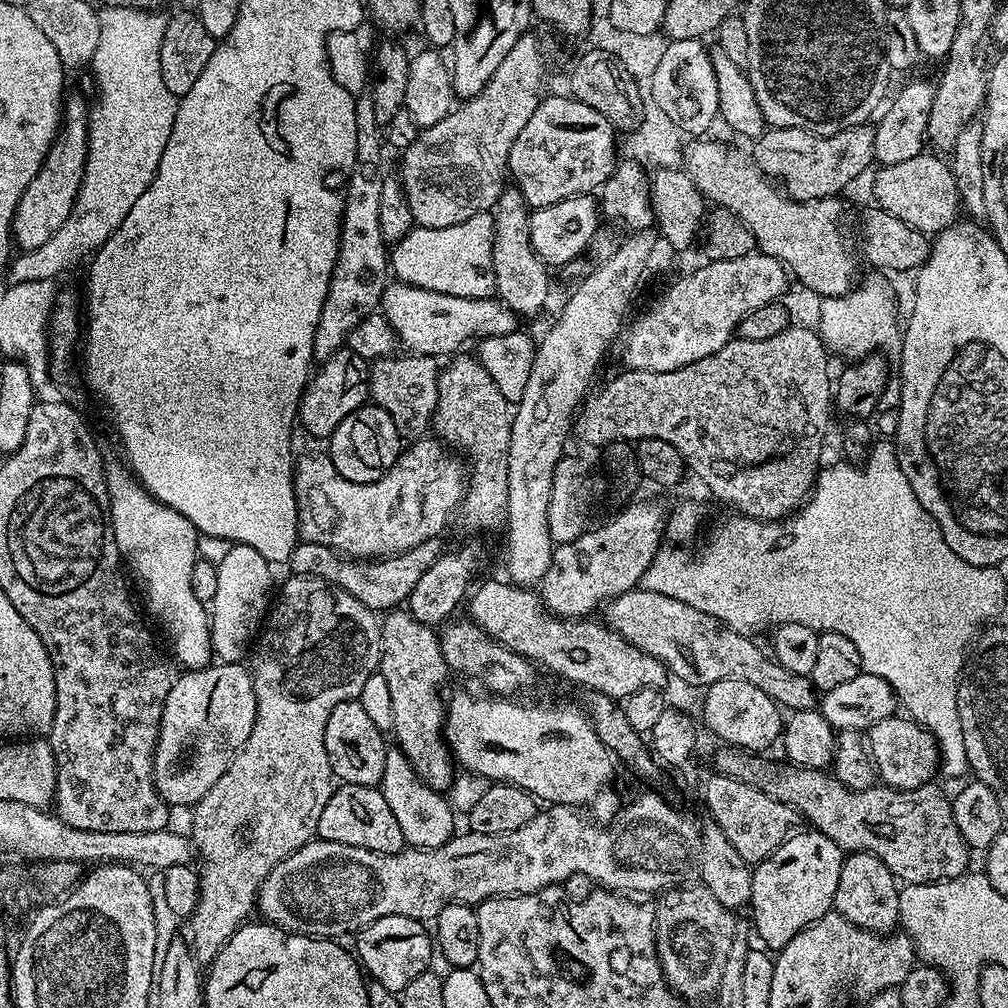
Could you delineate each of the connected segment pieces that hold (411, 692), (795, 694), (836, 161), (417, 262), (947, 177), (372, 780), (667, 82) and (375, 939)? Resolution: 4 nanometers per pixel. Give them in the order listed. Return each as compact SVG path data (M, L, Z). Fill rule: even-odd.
M389 610L383 613L380 626L380 667L378 672L386 680L390 690L393 706L393 724L391 731L396 734L395 743L412 763L420 780L431 788L447 790L454 784L454 757L450 745L444 738L444 721L446 719L446 704L440 701L440 683L446 675L443 654L440 650L439 635L429 625L418 622L406 610Z
M637 586L631 592L613 596L603 605L603 623L617 632L626 642L638 646L646 654L658 658L673 677L699 690L719 680L741 680L758 686L784 710L815 709L818 693L812 681L802 674L794 674L776 663L767 651L755 644L752 636L743 636L724 627L710 614L678 602L666 594L658 594Z
M868 122L829 136L815 136L813 132L797 128L769 127L755 141L754 163L764 176L778 182L793 200L840 196L857 174L873 167L875 133L875 127Z
M446 226L445 228L413 227L408 237L390 252L390 268L401 284L434 290L438 294L470 296L473 298L495 295L494 266L489 263L492 229L476 226Z
M923 152L909 161L883 165L876 170L873 186L875 207L902 218L906 226L914 226L919 232L935 234L957 223L962 205L951 167L935 153Z
M357 699L338 702L338 706L330 710L330 718L326 718L324 734L326 758L330 758L333 777L345 784L367 788L379 785L388 750L384 738L385 733L374 726Z
M673 40L666 46L666 54L662 57L662 62L654 71L654 76L650 83L650 100L662 108L663 113L674 122L675 126L680 126L685 134L692 138L700 138L712 123L717 123L720 114L720 103L718 102L718 80L714 78L714 66L709 49L703 48L700 40Z
M387 916L370 922L370 926L363 928L355 937L354 952L363 971L375 983L399 994L414 982L414 978L418 978L418 974L429 971L432 952L434 956L434 940L429 929L427 932L424 928L427 927L421 921L405 916Z

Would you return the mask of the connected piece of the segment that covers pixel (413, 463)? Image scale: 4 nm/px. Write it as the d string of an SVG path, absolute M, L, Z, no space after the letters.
M420 438L401 451L400 456L390 466L387 473L384 476L378 478L376 481L366 482L352 482L348 481L335 469L335 466L329 460L327 455L322 456L304 456L295 461L294 475L292 478L292 485L294 486L294 494L296 495L296 523L298 525L298 536L301 541L310 544L321 544L327 548L333 548L334 551L339 552L341 556L347 556L349 558L359 558L362 560L370 560L373 558L379 558L382 556L396 556L399 552L405 552L410 550L414 546L418 546L422 542L427 540L437 539L441 534L440 531L448 524L448 519L453 519L454 513L459 509L461 500L464 499L464 490L466 487L466 468L460 465L461 457L456 454L450 454L449 449L445 447L439 439Z

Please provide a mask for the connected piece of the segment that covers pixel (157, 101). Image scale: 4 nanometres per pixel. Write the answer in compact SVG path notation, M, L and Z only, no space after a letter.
M106 7L99 12L104 18L100 21L98 50L94 50L90 65L92 76L96 79L96 101L91 101L88 113L88 153L80 189L70 210L70 218L62 222L60 229L43 246L38 246L38 250L21 251L11 257L6 269L9 285L39 279L55 281L67 268L75 266L76 256L88 258L96 249L101 248L110 238L110 234L114 234L114 230L122 226L126 214L130 214L134 202L142 198L146 186L150 186L158 170L158 162L162 162L162 150L166 150L170 130L174 130L178 98L170 94L170 90L166 90L166 82L162 82L160 50L157 47L163 25L112 24L112 12Z

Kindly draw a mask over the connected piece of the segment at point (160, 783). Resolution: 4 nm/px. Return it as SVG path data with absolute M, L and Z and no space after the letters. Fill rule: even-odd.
M209 663L206 668L184 670L173 679L170 690L166 694L166 702L162 706L160 733L156 739L156 749L152 755L152 781L156 793L164 799L165 804L188 804L194 806L226 774L226 766L230 766L236 752L250 738L250 730L256 717L256 699L252 686L251 671L243 663L222 664Z

